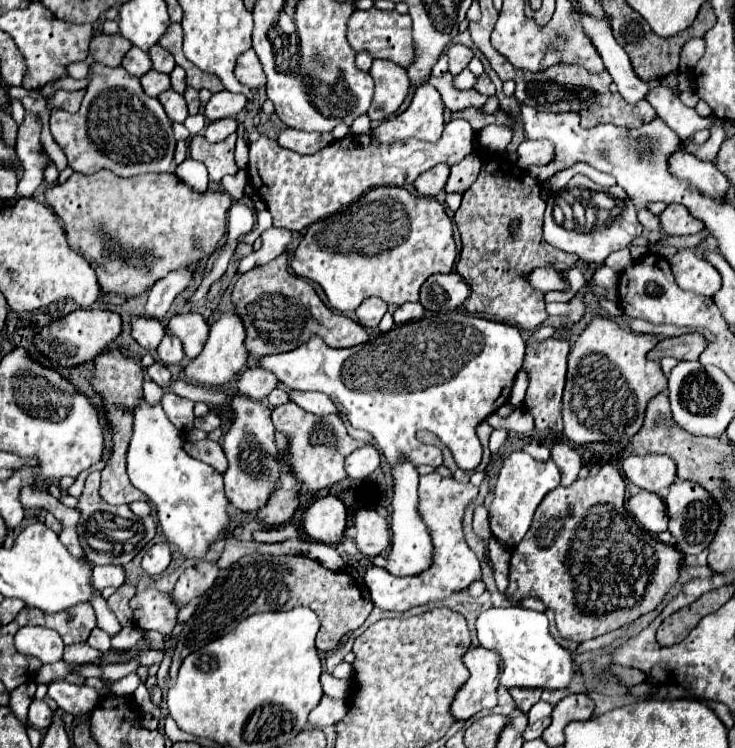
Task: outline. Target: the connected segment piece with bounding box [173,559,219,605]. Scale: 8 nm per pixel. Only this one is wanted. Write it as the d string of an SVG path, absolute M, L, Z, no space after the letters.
M203 559L197 561L197 565L187 567L173 589L173 601L177 605L187 605L193 597L199 597L213 585L217 573L219 573L217 563L209 563Z

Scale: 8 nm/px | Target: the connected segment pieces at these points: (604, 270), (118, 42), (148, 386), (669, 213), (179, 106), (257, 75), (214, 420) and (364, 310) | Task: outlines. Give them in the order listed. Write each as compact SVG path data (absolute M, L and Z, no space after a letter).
M603 265L592 277L591 283L605 289L616 289L618 285L618 274L610 267Z
M115 33L115 35L97 35L91 39L91 47L89 47L89 55L107 65L107 67L119 67L121 59L125 57L125 53L131 49L131 41L127 41L123 35Z
M151 379L145 381L143 391L145 391L145 399L147 399L147 401L155 401L155 403L159 403L159 399L161 399L161 395L163 395L163 389L161 389L157 383L153 383Z
M669 205L661 215L661 227L669 235L695 235L703 229L703 223L693 219L683 205Z
M167 89L157 99L165 107L165 111L167 111L167 115L169 115L171 121L175 121L175 123L183 123L185 121L185 117L187 117L187 105L185 105L183 95L175 93L173 89Z
M249 49L245 51L243 55L239 55L239 61L235 65L235 77L251 87L251 89L257 89L261 85L265 85L265 73L263 73L263 67L261 67L261 61L257 59L255 51Z
M207 413L205 417L197 417L195 423L199 423L199 419L203 419L203 429L201 431L205 431L205 433L211 433L213 429L217 429L221 425L221 419L215 413Z
M369 297L355 309L355 317L363 327L377 327L381 317L387 313L387 303L379 297Z

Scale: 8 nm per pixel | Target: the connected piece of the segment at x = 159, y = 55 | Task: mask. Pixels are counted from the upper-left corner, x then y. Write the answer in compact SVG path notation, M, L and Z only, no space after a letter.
M153 45L153 47L149 49L149 57L151 57L153 69L159 71L159 73L171 73L173 67L175 67L173 55L171 55L169 51L165 51L163 47L159 47L159 45Z

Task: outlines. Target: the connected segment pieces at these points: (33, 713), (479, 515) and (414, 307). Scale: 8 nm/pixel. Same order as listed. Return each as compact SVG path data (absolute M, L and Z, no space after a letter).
M33 699L31 707L29 707L29 723L31 727L39 729L39 731L45 731L53 721L53 711L47 707L45 701L39 701L39 699Z
M477 505L475 507L475 533L481 539L491 539L491 531L489 531L489 519L487 519L487 507L485 505Z
M405 303L405 305L401 305L393 313L395 325L403 325L403 323L407 323L411 319L419 319L419 317L423 317L423 311L425 309L419 303Z

